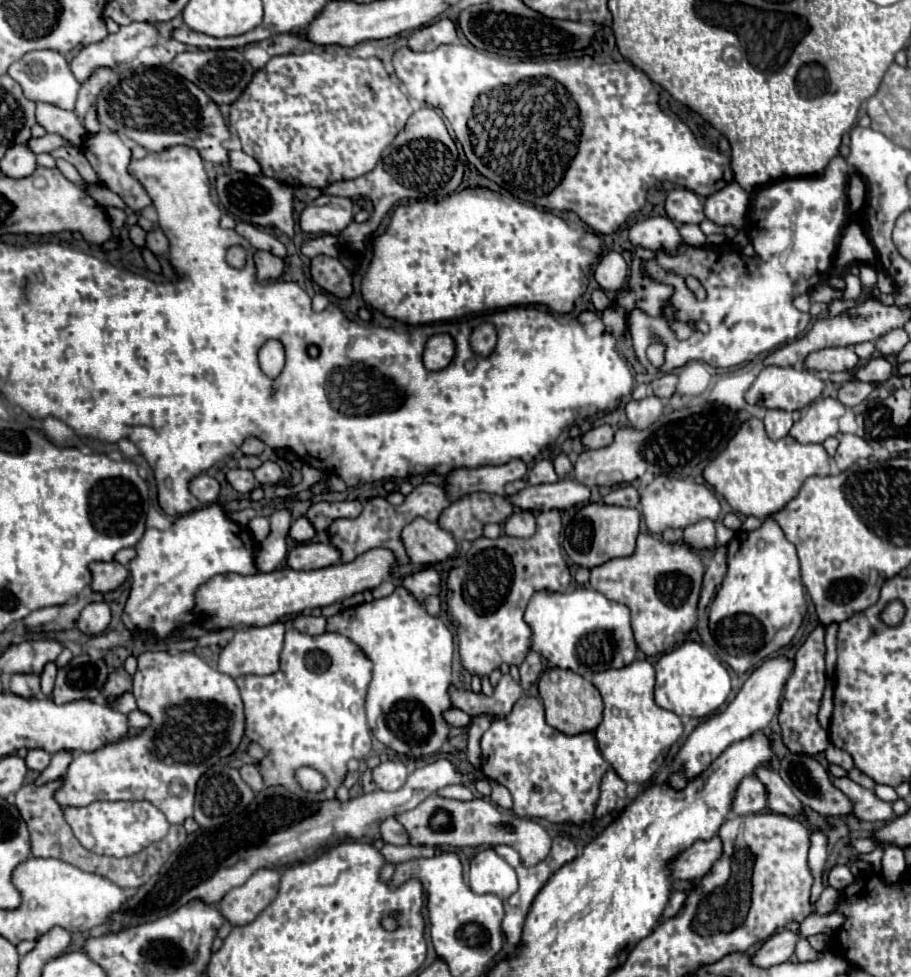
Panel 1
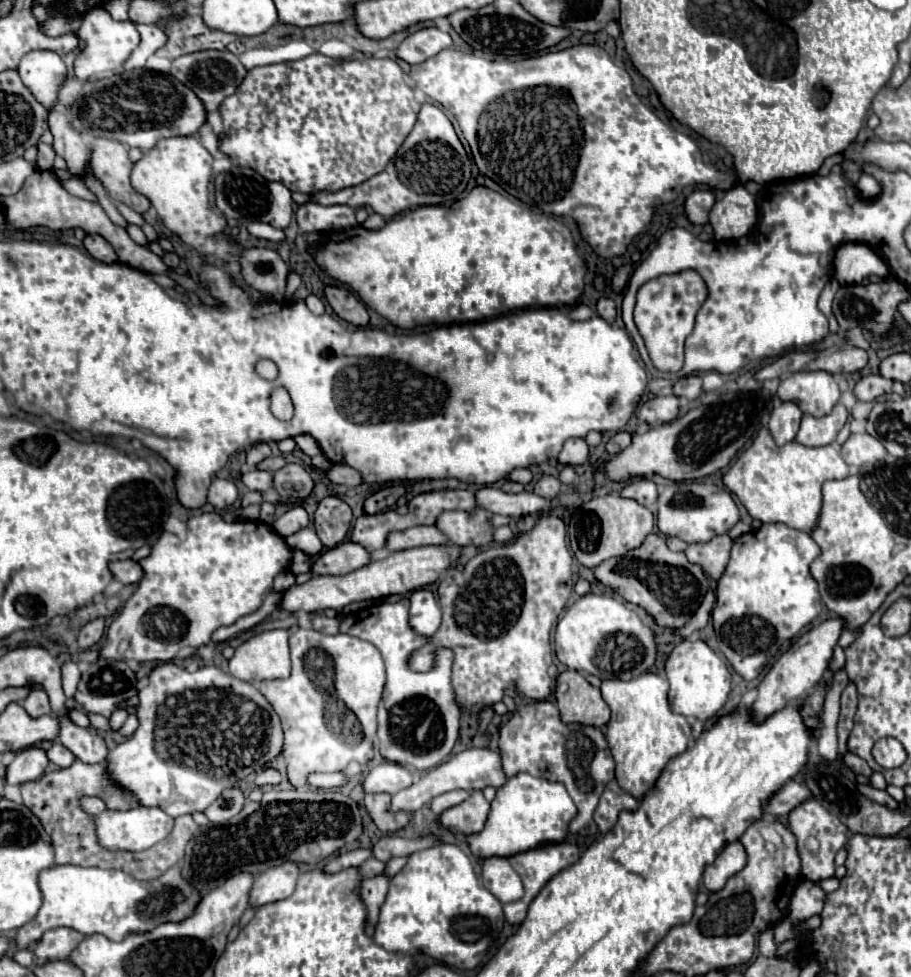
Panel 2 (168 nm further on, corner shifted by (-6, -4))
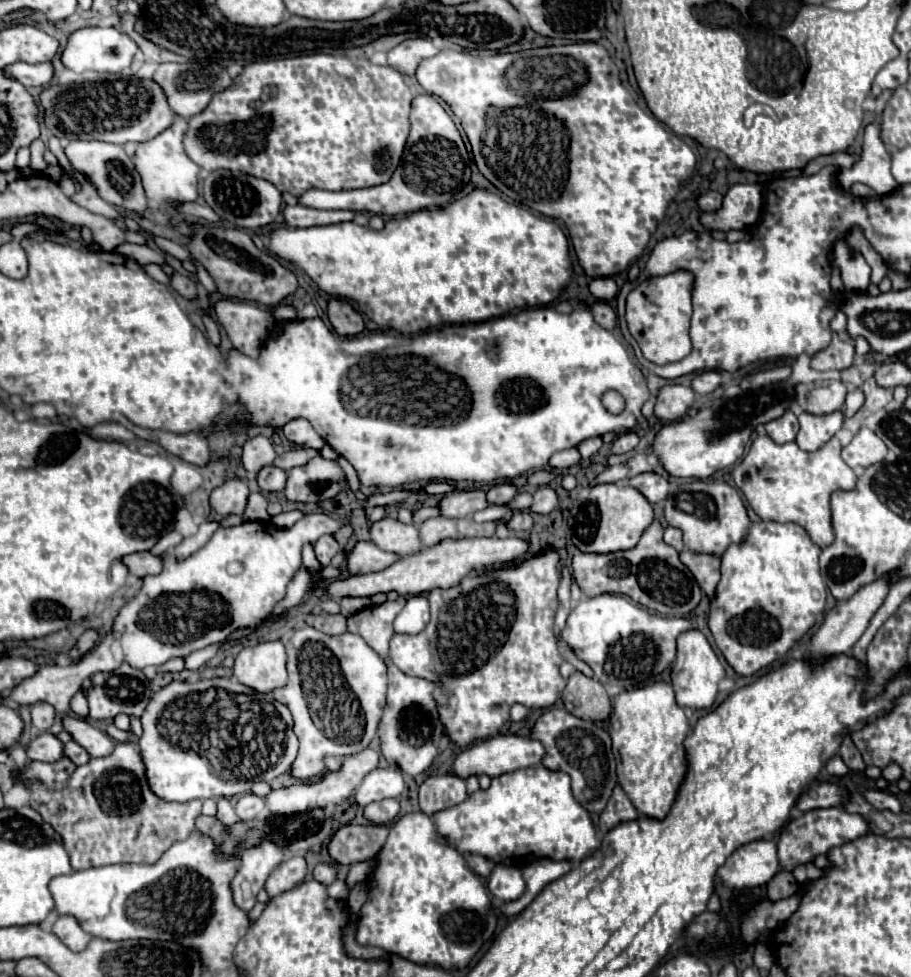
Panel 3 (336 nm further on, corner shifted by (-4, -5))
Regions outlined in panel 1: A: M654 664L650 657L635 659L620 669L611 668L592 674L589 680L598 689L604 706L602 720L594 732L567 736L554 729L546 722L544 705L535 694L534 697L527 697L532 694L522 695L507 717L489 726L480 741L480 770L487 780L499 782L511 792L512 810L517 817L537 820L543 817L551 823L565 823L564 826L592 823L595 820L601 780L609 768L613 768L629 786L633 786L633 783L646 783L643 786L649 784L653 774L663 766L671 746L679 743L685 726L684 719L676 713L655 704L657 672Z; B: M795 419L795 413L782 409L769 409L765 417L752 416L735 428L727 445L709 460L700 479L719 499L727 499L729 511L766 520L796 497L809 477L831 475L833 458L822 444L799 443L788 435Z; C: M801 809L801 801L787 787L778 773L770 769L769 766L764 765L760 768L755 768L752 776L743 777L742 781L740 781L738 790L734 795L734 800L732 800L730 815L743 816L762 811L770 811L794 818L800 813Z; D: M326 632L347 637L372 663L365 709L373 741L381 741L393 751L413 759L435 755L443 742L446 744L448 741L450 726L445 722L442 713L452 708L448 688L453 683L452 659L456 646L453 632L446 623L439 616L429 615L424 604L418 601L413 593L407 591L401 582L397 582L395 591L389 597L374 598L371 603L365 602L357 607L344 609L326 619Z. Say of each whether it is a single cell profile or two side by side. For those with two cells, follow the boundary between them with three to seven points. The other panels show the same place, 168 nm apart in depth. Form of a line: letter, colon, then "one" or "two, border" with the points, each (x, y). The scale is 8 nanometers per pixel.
A: two, border (594, 732), (599, 752), (610, 767)
B: two, border (762, 417), (761, 420), (764, 424), (765, 432), (772, 439), (787, 435)
C: two, border (751, 776), (754, 776), (765, 788), (767, 810)
D: one

